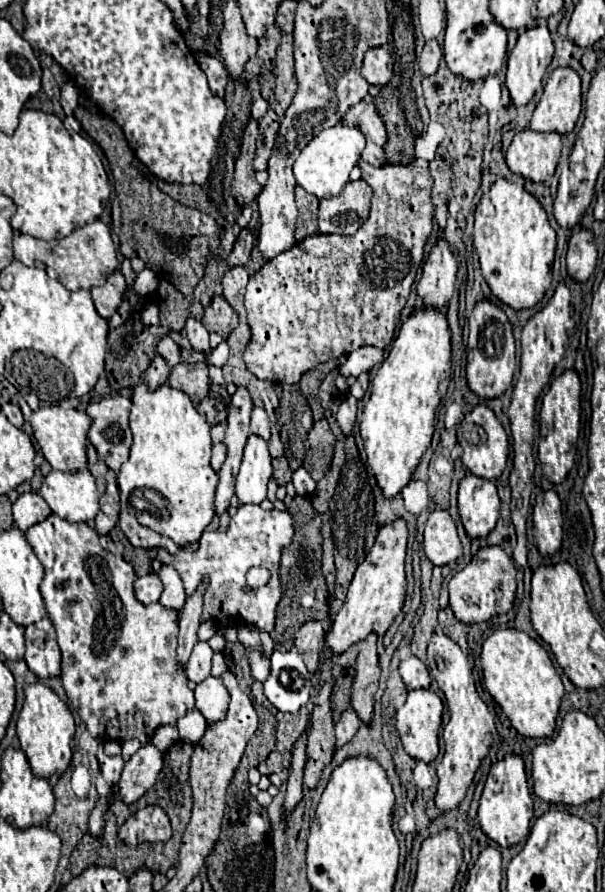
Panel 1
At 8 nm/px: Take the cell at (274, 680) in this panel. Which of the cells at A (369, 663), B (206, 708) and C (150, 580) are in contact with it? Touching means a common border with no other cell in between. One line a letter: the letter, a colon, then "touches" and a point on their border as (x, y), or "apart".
A: apart
B: apart
C: apart

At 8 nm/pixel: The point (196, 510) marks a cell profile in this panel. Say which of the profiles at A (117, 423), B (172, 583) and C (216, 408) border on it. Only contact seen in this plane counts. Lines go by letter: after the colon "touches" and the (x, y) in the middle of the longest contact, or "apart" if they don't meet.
A: touches (131, 434)
B: apart
C: touches (203, 416)

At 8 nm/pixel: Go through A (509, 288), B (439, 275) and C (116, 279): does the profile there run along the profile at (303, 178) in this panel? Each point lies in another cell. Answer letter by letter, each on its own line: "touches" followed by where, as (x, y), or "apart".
A: apart
B: apart
C: apart

